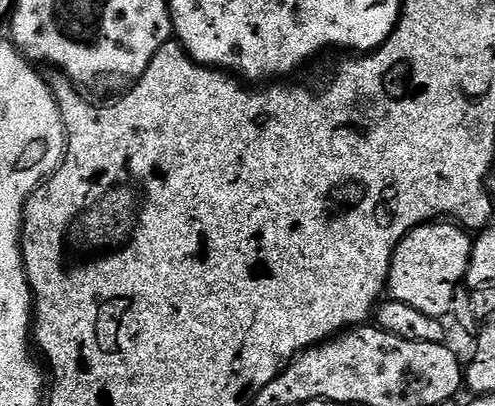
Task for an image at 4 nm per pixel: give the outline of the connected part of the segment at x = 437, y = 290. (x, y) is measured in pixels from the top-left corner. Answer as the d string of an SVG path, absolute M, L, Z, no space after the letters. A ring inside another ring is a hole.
M432 221L414 227L391 258L386 286L390 298L413 305L413 309L421 309L421 313L434 319L450 316L455 296L467 277L472 242L472 236L454 221Z

